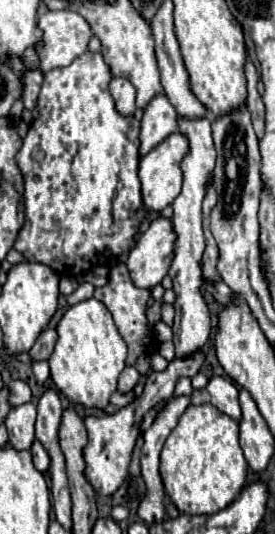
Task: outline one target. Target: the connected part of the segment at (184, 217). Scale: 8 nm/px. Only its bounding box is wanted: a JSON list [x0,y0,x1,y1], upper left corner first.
[169,117,215,357]

